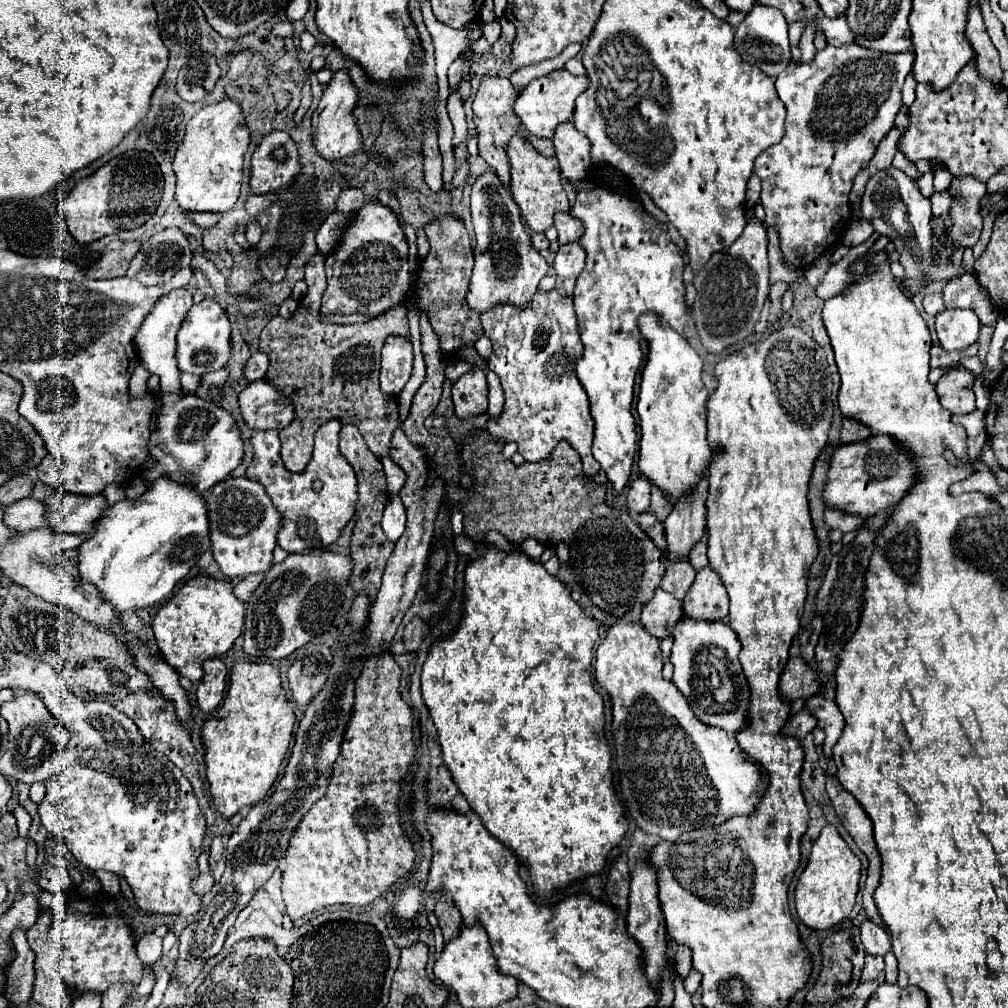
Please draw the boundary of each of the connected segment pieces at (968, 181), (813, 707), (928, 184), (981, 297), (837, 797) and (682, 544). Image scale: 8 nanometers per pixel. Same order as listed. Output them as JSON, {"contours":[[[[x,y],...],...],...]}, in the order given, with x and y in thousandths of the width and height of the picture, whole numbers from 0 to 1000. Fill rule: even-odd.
{"contours":[[[[964,176],[946,178],[940,191],[948,197],[942,207],[946,223],[933,235],[938,239],[938,245],[931,251],[935,259],[944,253],[948,241],[952,241],[954,245],[964,245],[970,239],[974,231],[972,197],[978,193],[978,182]]],[[[815,689],[804,691],[800,695],[800,703],[812,713],[812,721],[819,727],[819,733],[817,733],[815,743],[817,743],[817,749],[821,753],[825,753],[825,741],[831,735],[831,731],[835,727],[835,721],[837,721],[835,707],[831,705],[831,701],[829,701],[827,695],[817,693]]],[[[920,171],[914,175],[911,179],[908,179],[913,190],[920,196],[923,196],[927,192],[926,188],[926,171]]],[[[954,271],[938,281],[937,301],[944,307],[964,307],[974,322],[986,322],[990,316],[990,309],[982,299],[978,287],[972,285],[966,271]]],[[[823,769],[819,773],[819,785],[821,785],[821,791],[835,814],[835,818],[839,820],[839,824],[845,828],[845,832],[849,834],[849,838],[857,844],[857,848],[861,850],[863,854],[863,860],[861,860],[861,872],[859,872],[859,880],[855,884],[855,894],[857,894],[857,904],[861,908],[861,912],[865,916],[871,916],[873,920],[877,920],[875,912],[873,912],[873,906],[871,906],[871,900],[867,896],[867,884],[873,876],[873,846],[871,846],[871,840],[867,836],[867,830],[865,830],[865,814],[863,811],[857,807],[857,803],[853,801],[853,797],[833,781],[831,773],[827,769]]],[[[694,477],[692,483],[681,495],[675,495],[665,513],[659,519],[661,531],[661,555],[675,557],[681,555],[687,543],[700,531],[700,497],[702,477]]]]}

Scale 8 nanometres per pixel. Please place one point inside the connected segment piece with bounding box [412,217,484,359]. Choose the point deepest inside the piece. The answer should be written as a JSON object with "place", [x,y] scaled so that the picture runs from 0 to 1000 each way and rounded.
{"place":[439,277]}

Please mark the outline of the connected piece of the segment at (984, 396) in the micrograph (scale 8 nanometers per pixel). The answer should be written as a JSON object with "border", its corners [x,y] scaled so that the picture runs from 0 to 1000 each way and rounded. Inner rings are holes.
{"border":[[[967,373],[965,381],[965,387],[968,393],[968,404],[970,407],[974,409],[978,409],[980,405],[982,396],[981,396],[981,389],[974,383],[973,379],[975,379],[975,375],[973,373]]]}

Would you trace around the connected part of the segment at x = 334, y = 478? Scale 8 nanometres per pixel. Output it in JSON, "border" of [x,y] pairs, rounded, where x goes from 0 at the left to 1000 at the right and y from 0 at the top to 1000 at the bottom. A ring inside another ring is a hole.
{"border":[[[331,416],[331,418],[321,420],[313,428],[313,441],[312,441],[312,447],[310,447],[310,455],[308,455],[308,459],[304,461],[304,465],[300,469],[284,467],[284,463],[282,463],[282,459],[278,455],[278,436],[276,436],[276,430],[272,426],[256,428],[248,436],[250,443],[252,443],[252,453],[250,453],[250,459],[244,465],[244,473],[250,475],[250,477],[256,477],[258,481],[262,481],[266,493],[270,495],[276,509],[280,511],[280,523],[276,527],[276,541],[286,549],[306,549],[306,547],[313,547],[313,545],[321,545],[321,543],[329,541],[335,535],[337,525],[351,511],[351,503],[353,503],[353,471],[351,471],[351,465],[347,463],[347,459],[335,447],[337,424],[339,422]]]}

